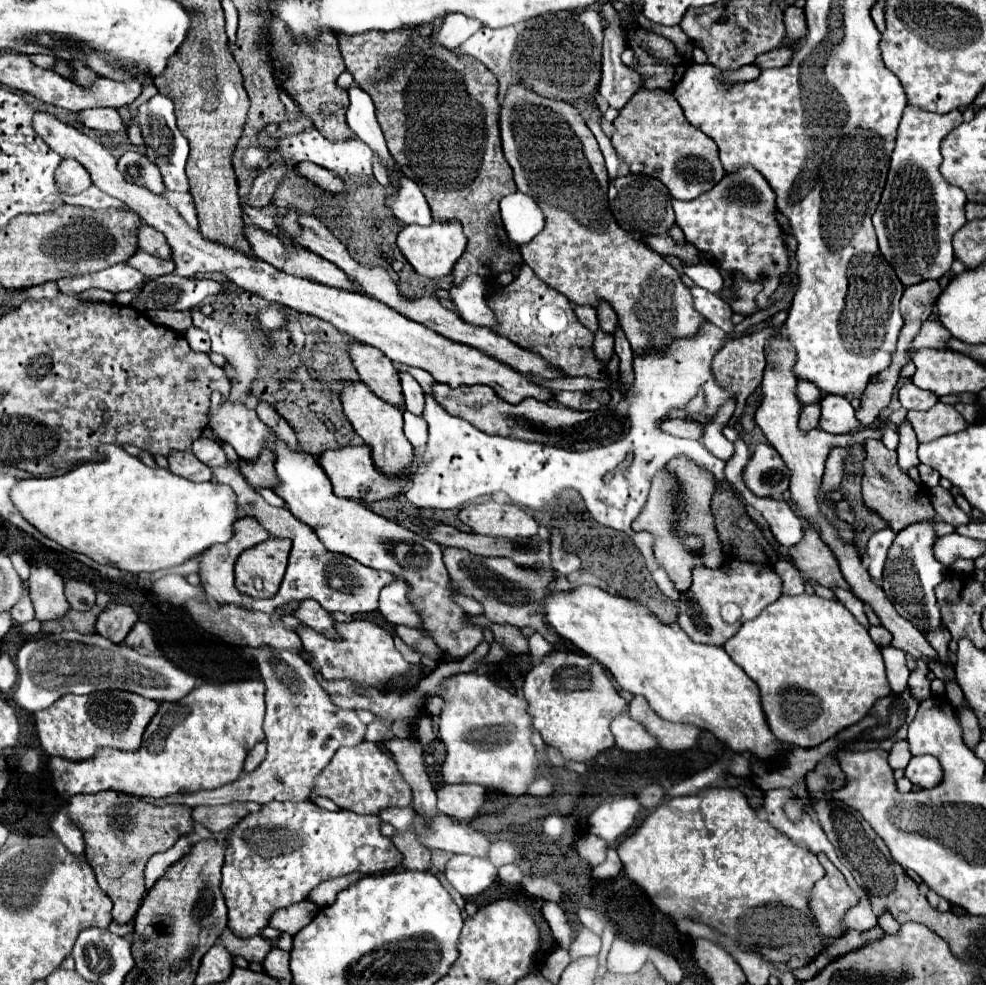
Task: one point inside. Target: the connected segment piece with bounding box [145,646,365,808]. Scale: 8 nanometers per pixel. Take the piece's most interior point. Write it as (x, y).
(304, 729)

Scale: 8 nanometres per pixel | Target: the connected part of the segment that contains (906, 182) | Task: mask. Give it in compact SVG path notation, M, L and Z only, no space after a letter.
M907 106L903 110L903 120L897 130L895 150L891 154L887 184L885 184L881 202L873 214L873 226L877 230L881 254L893 266L893 270L897 272L903 286L913 286L915 282L923 282L923 280L935 280L937 272L941 278L945 272L949 272L949 268L953 264L951 240L957 234L957 230L961 230L967 224L965 210L963 210L967 198L965 198L965 192L961 192L957 186L951 186L939 172L941 160L943 160L939 146L941 146L941 140L945 138L945 134L949 134L949 130L959 126L961 122L963 122L963 118L961 118L959 110L953 110L943 116L919 110L915 106Z

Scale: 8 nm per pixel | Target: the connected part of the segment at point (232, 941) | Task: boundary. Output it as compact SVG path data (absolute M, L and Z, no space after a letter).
M229 928L221 934L221 942L231 954L243 956L247 962L263 962L263 958L271 950L271 944L263 936L237 938Z

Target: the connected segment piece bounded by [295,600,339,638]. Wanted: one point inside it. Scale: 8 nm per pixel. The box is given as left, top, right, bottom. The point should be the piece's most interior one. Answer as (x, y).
(310, 613)

